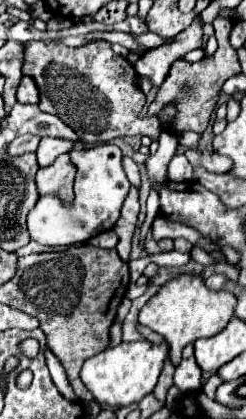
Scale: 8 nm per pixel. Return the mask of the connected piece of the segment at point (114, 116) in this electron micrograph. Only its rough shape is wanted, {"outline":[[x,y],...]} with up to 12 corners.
{"outline":[[107,41],[25,45],[39,107],[85,143],[157,141],[135,67]]}

